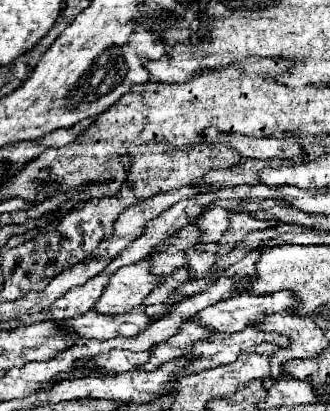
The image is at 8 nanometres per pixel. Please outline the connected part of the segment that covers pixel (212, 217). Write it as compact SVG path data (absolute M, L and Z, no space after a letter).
M215 206L213 210L207 210L205 214L201 214L195 224L201 232L201 238L199 238L201 242L217 242L229 228L229 212L223 210L221 206Z

